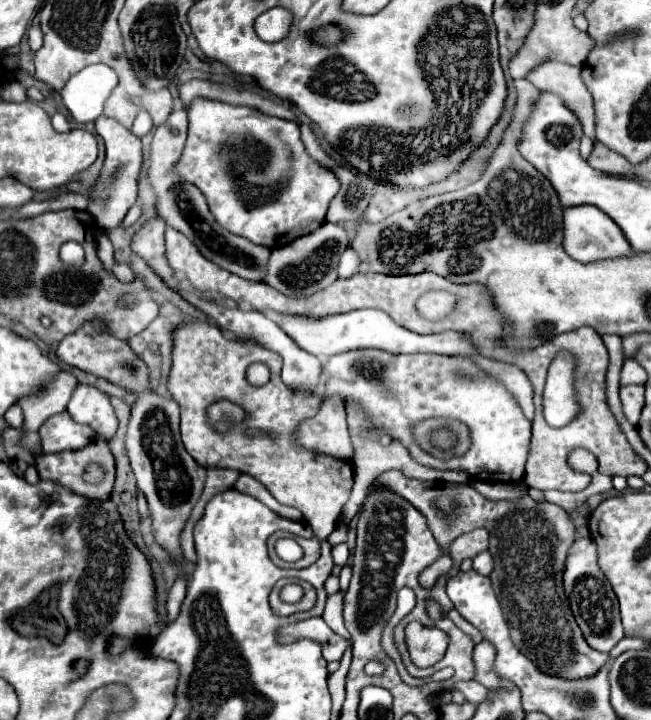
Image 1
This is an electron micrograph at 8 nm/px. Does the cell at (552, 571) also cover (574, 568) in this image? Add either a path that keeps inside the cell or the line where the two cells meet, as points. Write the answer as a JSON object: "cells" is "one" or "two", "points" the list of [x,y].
{"cells":"two","points":[[578,537],[568,550],[567,559],[565,559],[563,587],[572,614],[575,616],[586,642],[591,646]]}

